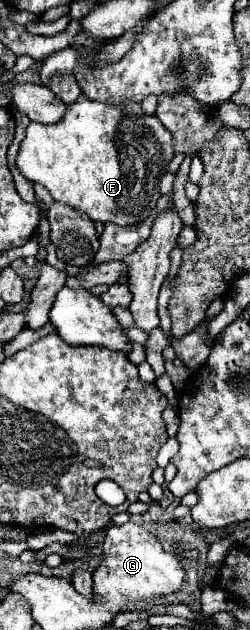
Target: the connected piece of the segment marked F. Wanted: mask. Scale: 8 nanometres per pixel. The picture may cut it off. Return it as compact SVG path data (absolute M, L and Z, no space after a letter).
M81 93L73 105L67 105L61 123L29 123L27 135L17 155L17 167L29 181L45 185L55 201L85 211L89 219L131 227L139 225L151 215L157 199L161 197L159 181L167 173L167 165L173 157L173 139L169 131L161 127L155 115L145 115L141 105L111 107L91 101Z

